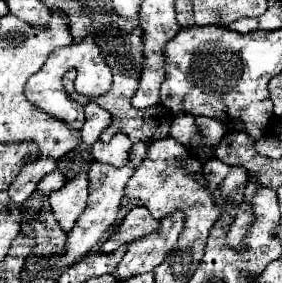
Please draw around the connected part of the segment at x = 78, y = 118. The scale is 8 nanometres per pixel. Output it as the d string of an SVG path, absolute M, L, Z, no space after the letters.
M86 39L84 43L72 43L68 47L60 47L60 49L52 51L50 57L46 59L46 63L42 65L42 69L28 79L26 89L24 89L26 99L34 107L40 107L42 111L46 111L48 115L54 115L54 117L62 119L62 123L66 123L72 131L80 131L82 123L84 123L84 111L82 111L82 105L76 103L74 99L70 99L70 95L64 91L62 77L64 77L66 71L80 68L82 65L86 65L86 63L96 63L96 61L104 61L106 63L101 49L94 45L92 39Z

